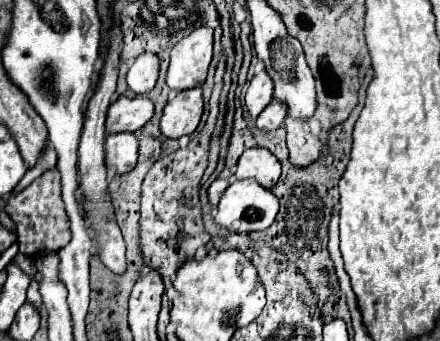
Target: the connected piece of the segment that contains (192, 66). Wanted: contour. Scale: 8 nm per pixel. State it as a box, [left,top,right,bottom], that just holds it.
[167,27,213,91]

